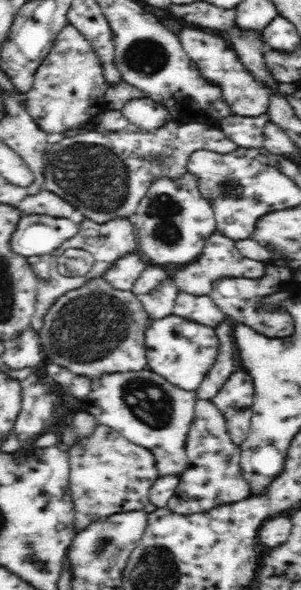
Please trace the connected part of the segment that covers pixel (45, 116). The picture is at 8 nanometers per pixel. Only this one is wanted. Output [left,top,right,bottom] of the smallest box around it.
[24,25,109,137]

